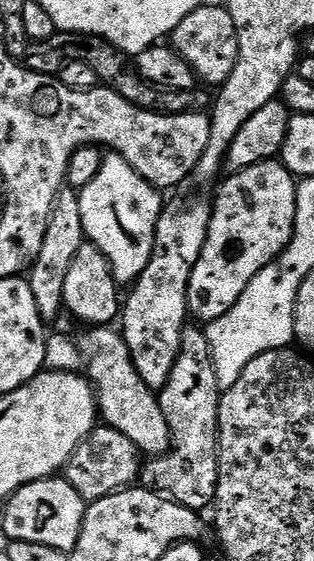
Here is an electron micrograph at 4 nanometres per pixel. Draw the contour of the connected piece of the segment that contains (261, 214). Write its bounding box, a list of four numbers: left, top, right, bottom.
[188,161,298,323]

